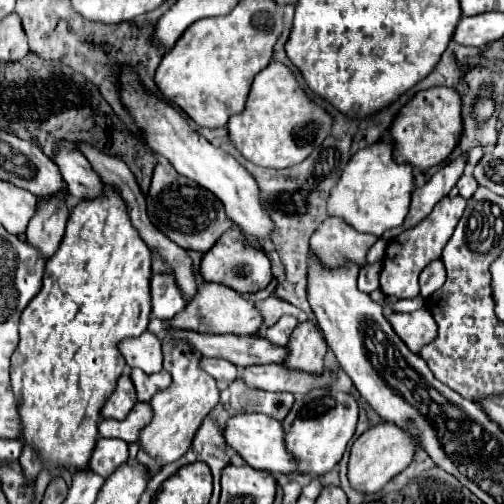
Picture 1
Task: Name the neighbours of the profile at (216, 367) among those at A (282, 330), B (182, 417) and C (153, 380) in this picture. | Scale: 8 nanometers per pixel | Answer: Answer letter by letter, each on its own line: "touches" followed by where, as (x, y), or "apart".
A: apart
B: touches (209, 374)
C: apart

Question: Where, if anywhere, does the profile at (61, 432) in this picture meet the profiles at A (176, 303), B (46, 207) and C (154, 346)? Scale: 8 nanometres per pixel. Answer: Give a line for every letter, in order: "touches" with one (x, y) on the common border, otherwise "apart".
A: touches (150, 295)
B: touches (63, 234)
C: touches (121, 352)

